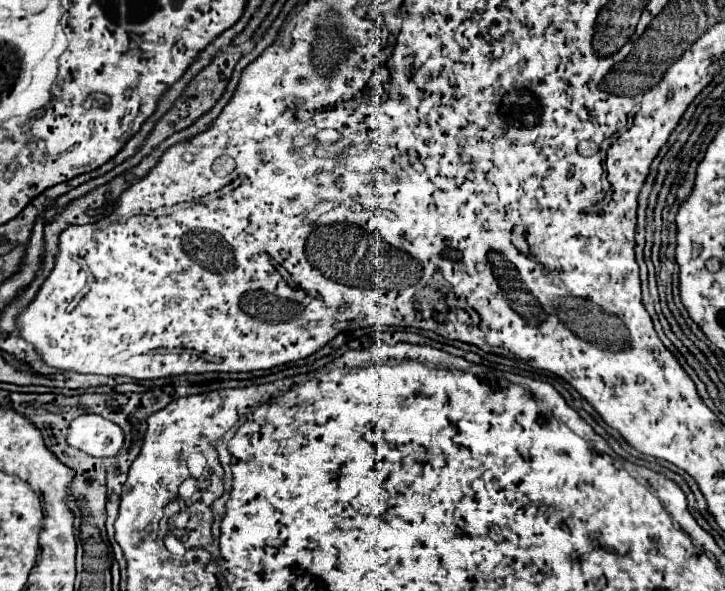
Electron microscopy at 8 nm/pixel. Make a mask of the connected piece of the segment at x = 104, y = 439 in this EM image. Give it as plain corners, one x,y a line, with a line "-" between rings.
97,415
77,417
69,427
69,445
93,457
115,457
123,445
123,431

